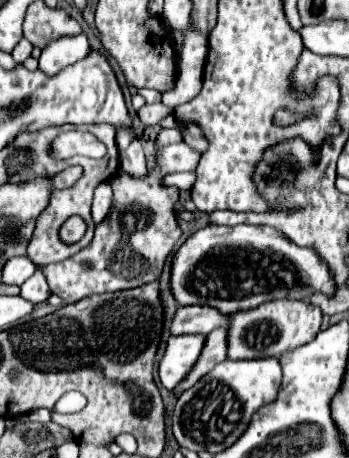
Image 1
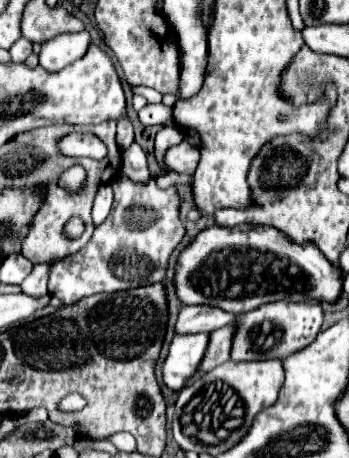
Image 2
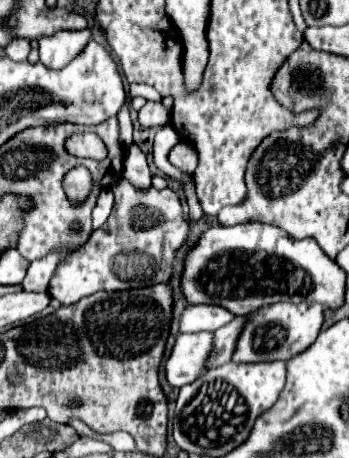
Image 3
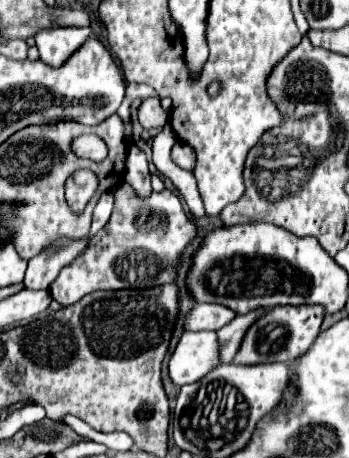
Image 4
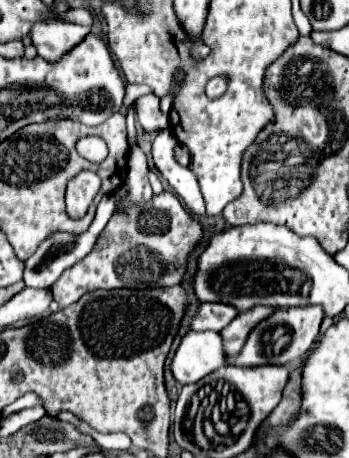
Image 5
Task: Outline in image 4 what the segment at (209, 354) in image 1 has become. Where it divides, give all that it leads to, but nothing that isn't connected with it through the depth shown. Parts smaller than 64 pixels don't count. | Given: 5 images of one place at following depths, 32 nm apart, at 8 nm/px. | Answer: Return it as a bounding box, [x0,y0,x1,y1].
[216,310,262,364]

